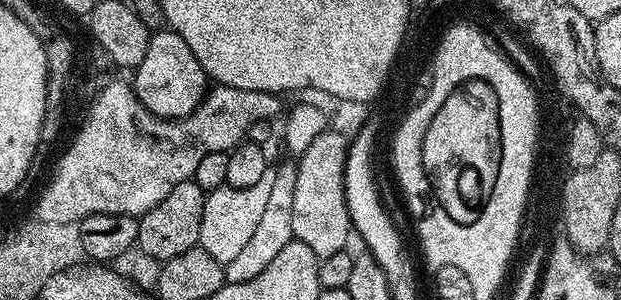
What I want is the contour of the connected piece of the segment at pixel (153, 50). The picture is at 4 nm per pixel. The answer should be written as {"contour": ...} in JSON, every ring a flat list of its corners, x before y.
{"contour":[[169,29,151,34,148,53,144,53,144,61,133,69,132,76,139,101,160,118,184,119,201,105,208,92,208,76,200,61,196,61,196,53,188,49,184,37]]}

